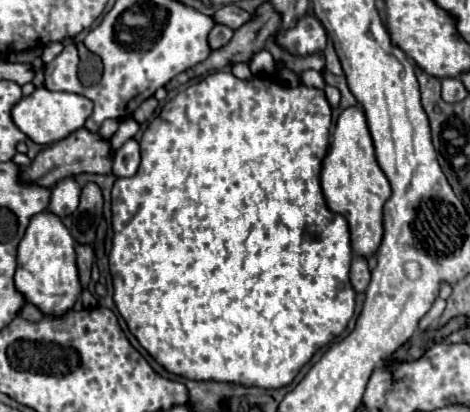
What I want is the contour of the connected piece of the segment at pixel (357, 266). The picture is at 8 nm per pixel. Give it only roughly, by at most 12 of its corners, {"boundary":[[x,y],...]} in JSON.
{"boundary":[[354,257],[350,283],[364,293],[370,283],[370,269],[364,257]]}

